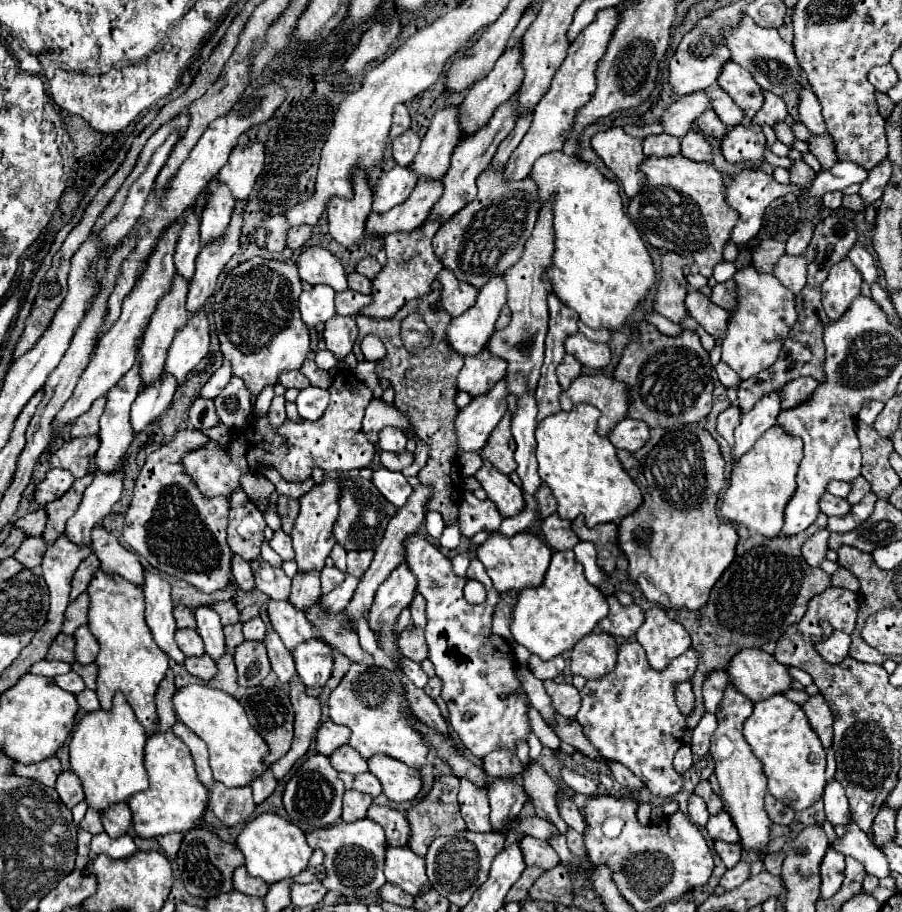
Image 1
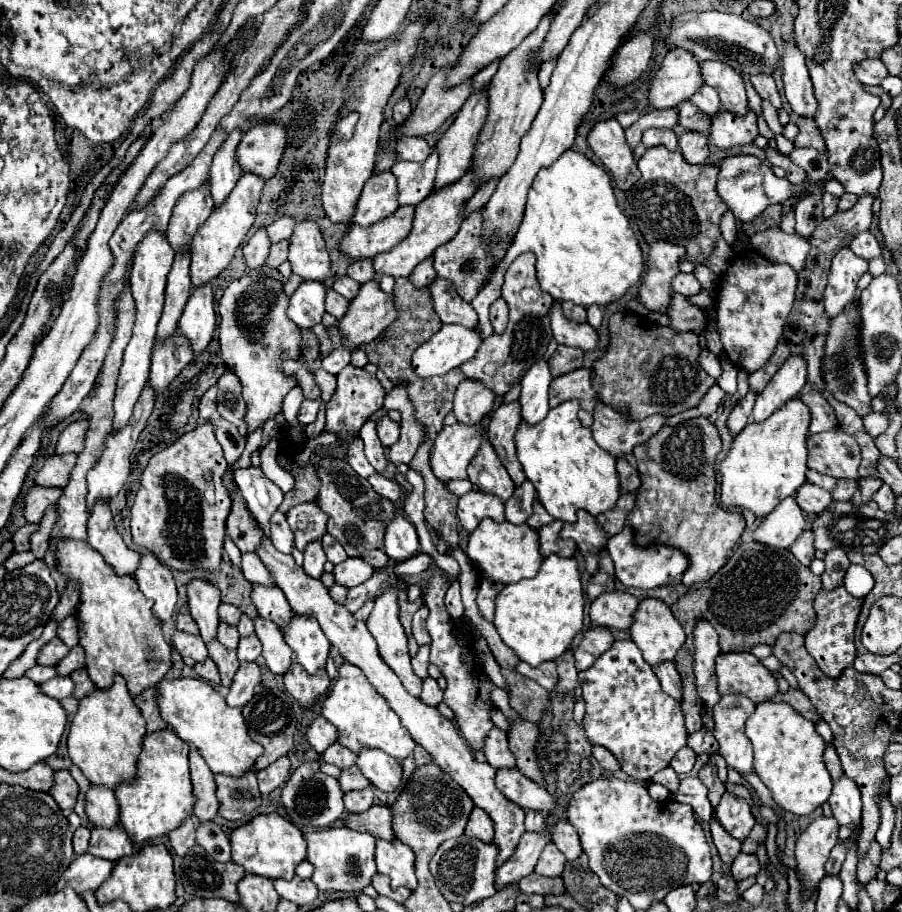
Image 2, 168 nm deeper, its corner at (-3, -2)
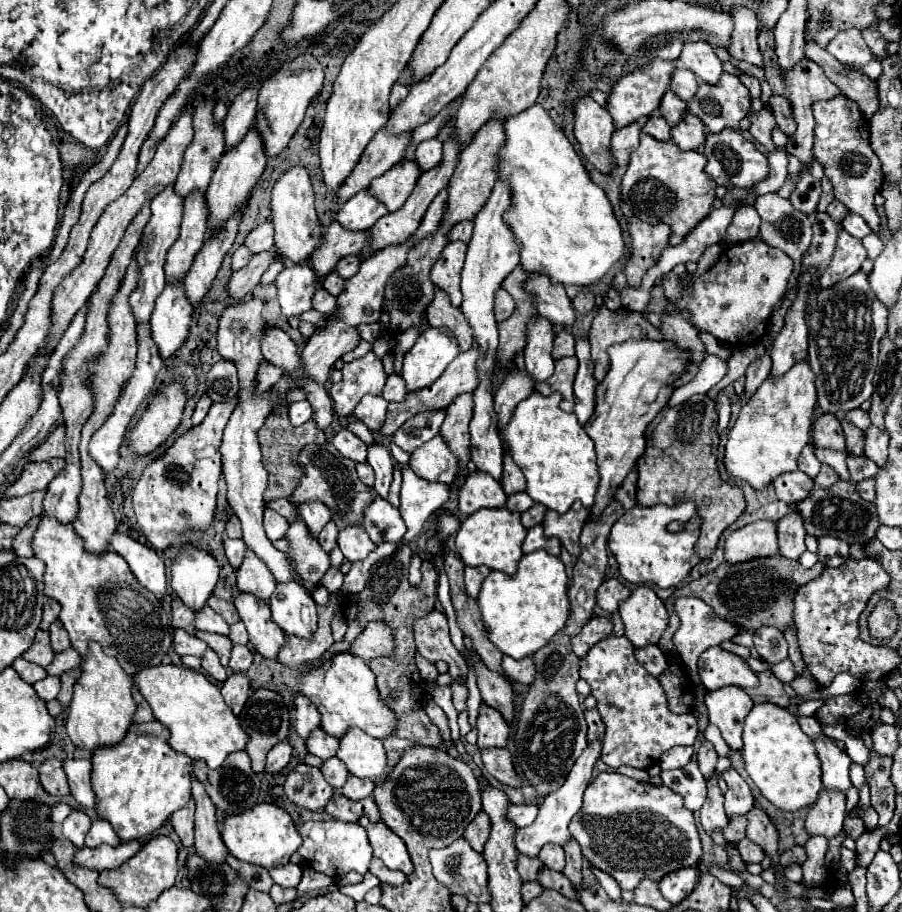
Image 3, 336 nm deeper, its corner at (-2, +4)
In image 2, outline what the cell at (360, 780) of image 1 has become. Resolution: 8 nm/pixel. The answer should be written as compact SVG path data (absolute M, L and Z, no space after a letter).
M356 765L350 769L344 769L338 781L340 781L340 787L344 787L344 791L362 791L364 787L372 787L372 783L360 773Z

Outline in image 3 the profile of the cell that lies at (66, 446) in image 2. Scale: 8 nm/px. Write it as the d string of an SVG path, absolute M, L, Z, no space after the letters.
M57 425L49 437L31 451L29 461L49 461L53 457L63 457L65 455L65 445L63 445L63 425Z

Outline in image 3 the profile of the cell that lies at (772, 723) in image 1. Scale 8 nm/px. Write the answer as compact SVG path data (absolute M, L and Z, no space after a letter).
M759 703L751 709L743 729L743 761L749 777L759 787L761 795L783 811L797 811L813 805L821 783L821 765L813 741L801 731L795 715L773 703Z

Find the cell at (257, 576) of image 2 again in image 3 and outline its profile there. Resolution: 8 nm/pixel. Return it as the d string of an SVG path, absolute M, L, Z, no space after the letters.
M223 539L225 557L229 559L229 563L235 569L239 567L239 561L243 561L243 549L245 549L245 541L243 539Z

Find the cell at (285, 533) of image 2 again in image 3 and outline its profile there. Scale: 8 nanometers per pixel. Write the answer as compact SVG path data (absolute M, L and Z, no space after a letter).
M267 509L265 515L263 515L263 527L265 527L265 533L271 541L275 539L283 539L285 537L285 531L287 531L287 521L283 517L279 517L279 513Z

